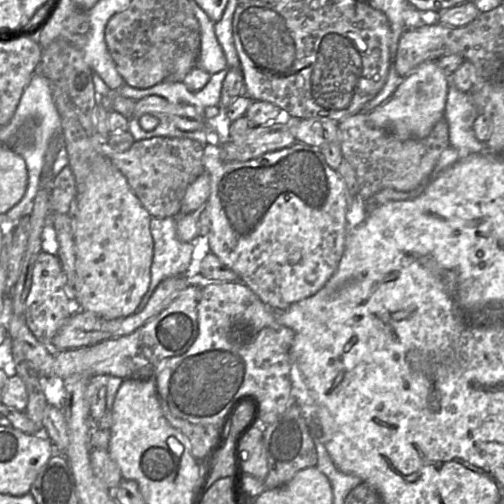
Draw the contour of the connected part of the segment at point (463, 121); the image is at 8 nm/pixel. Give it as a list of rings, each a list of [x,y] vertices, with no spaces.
[[[449,84],[444,118],[448,123],[450,145],[461,155],[486,153],[485,143],[477,140],[473,123],[478,116],[471,94],[460,91],[454,84]]]

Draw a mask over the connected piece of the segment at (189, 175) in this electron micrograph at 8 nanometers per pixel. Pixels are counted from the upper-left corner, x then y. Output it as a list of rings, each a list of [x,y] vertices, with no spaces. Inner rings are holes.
[[[152,137],[134,141],[124,152],[109,152],[109,158],[152,218],[177,217],[187,188],[205,171],[204,147],[188,138]]]

